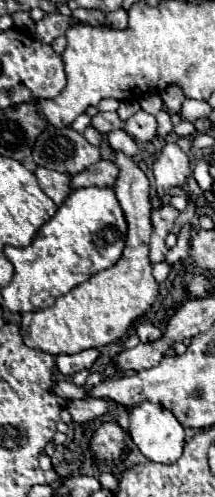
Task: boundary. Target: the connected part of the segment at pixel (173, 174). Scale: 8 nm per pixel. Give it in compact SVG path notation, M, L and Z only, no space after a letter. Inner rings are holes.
M164 145L160 157L154 163L154 177L158 195L166 195L168 189L186 185L190 175L190 159L178 145Z

